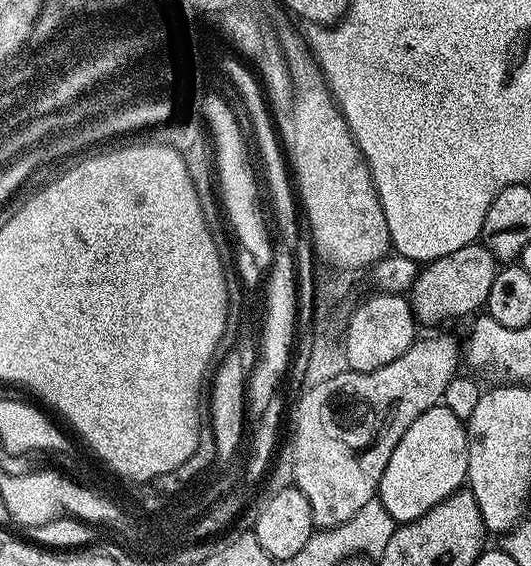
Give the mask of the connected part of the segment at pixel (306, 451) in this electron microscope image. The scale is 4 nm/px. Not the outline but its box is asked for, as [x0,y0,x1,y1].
[289,336,461,530]

